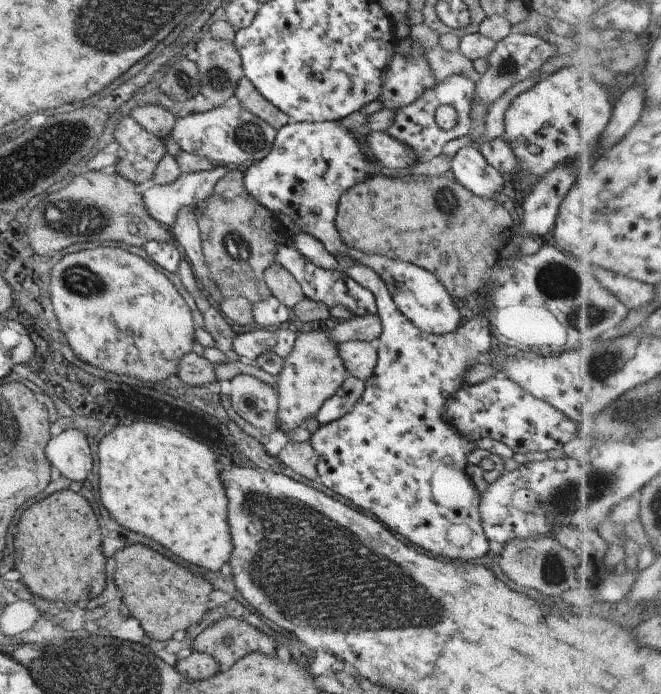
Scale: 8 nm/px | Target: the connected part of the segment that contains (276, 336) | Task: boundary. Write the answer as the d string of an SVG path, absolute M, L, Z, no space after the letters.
M279 327L278 330L272 331L256 330L237 335L230 352L236 358L250 363L254 363L260 354L268 350L285 359L292 352L296 339L296 333L288 328L284 330Z

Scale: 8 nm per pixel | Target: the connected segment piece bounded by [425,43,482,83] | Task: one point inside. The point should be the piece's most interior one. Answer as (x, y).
(442, 64)

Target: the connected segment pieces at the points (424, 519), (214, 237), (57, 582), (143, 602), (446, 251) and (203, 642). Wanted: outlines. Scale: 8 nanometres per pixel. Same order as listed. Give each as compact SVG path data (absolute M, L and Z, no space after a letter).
M301 232L292 237L292 244L298 252L318 267L342 271L350 275L364 288L370 289L375 296L377 315L381 320L381 335L375 347L377 349L377 365L374 374L365 380L365 389L360 400L353 409L331 423L320 425L308 442L317 454L317 471L320 482L332 490L334 494L346 498L356 508L372 512L382 524L386 524L392 532L406 538L408 542L432 552L440 559L476 560L488 553L488 538L485 535L479 504L481 492L478 491L471 476L466 473L469 465L467 456L474 449L485 449L499 455L502 459L512 458L513 450L500 440L480 437L473 441L452 423L445 421L446 401L451 399L457 390L466 385L464 376L473 365L484 360L495 346L489 328L489 322L483 306L489 301L489 291L482 290L479 313L467 322L463 322L455 331L448 334L428 334L414 326L394 304L385 282L371 268L364 265L341 267L333 254L330 254L314 236Z
M229 169L224 178L220 179L213 193L202 202L195 204L195 215L200 224L201 245L206 263L209 279L217 286L222 297L244 297L252 304L267 299L271 294L269 286L265 283L263 272L275 262L277 245L288 240L288 230L279 218L256 202L248 194L243 185L243 172Z
M60 490L34 502L20 520L20 536L14 544L14 566L34 594L52 600L86 602L106 588L106 556L102 554L100 526L84 496L72 490Z
M144 544L126 546L116 552L114 564L114 580L126 596L122 602L152 640L170 640L174 632L188 629L208 611L208 596L214 590L212 584L152 548Z
M450 172L443 175L415 175L391 177L373 175L350 187L339 200L335 225L342 240L362 253L394 257L424 267L437 276L456 300L464 300L481 290L486 273L500 260L501 253L514 238L514 222L501 203L494 199L476 196L464 188Z
M236 617L220 619L205 628L193 642L194 650L209 654L223 668L231 667L248 653L261 652L273 657L276 647L277 643L267 633Z

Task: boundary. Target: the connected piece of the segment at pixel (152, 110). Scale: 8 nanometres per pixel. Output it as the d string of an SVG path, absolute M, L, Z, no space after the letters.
M155 103L134 108L130 117L136 120L152 136L158 136L156 137L158 140L164 140L164 136L169 136L177 119L166 106Z

